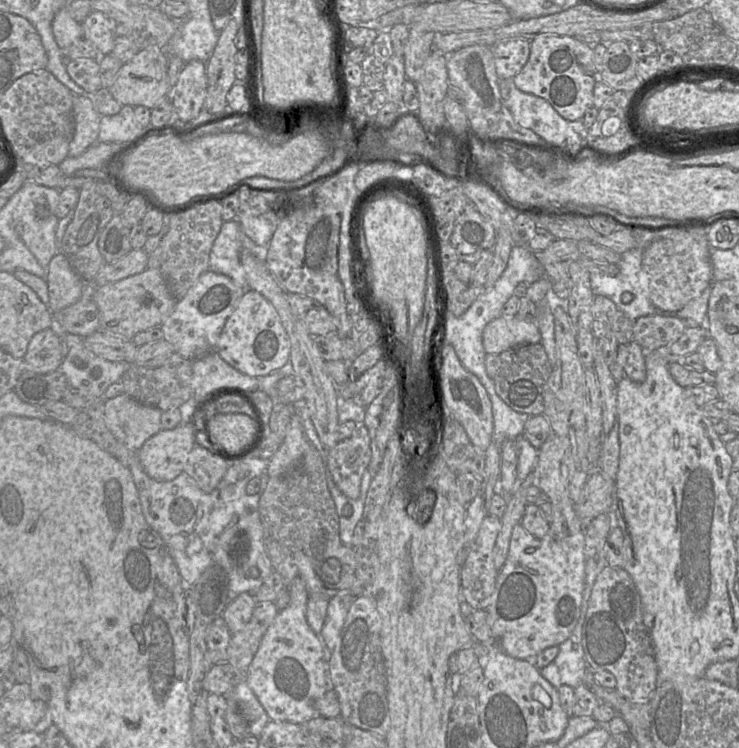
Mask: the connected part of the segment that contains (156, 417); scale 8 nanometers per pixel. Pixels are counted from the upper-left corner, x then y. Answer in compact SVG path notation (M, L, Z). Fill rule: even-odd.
M125 392L104 402L104 420L113 435L132 450L138 450L144 442L162 429L162 411L158 405L139 401Z

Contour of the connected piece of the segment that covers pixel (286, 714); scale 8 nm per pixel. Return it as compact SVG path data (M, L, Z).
M301 577L293 578L288 584L287 590L290 596L289 605L278 612L266 630L258 650L247 669L246 677L242 679L245 679L270 720L304 724L320 716L317 709L317 701L327 690L333 689L329 669L331 651L307 622L306 606L309 594L303 579Z

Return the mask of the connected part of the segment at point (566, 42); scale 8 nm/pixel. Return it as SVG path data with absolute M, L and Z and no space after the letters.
M541 34L530 41L530 55L521 71L513 77L514 84L522 92L545 99L561 117L569 121L581 120L585 112L593 107L593 90L598 80L593 63L593 47L573 36Z

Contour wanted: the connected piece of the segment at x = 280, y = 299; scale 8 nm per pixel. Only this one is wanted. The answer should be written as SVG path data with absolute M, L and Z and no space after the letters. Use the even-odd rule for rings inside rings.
M242 248L240 262L247 276L247 287L261 293L275 308L290 339L289 362L294 373L305 385L304 402L322 444L333 448L339 442L338 406L340 392L326 371L325 360L321 357L313 336L336 332L335 320L328 310L312 298L286 292L269 270L266 261L258 259L248 248Z

